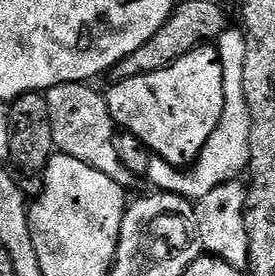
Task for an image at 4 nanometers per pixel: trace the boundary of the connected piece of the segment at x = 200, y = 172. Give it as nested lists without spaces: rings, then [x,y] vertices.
[[[242,29],[224,30],[222,37],[217,40],[217,49],[222,64],[226,96],[221,124],[217,124],[213,136],[209,136],[205,148],[199,153],[198,160],[190,168],[170,166],[164,158],[152,157],[145,178],[155,185],[152,187],[156,191],[180,194],[188,200],[198,200],[209,195],[209,192],[218,185],[242,179],[248,173],[251,164],[251,110],[247,107],[244,92],[244,64],[247,49]]]

